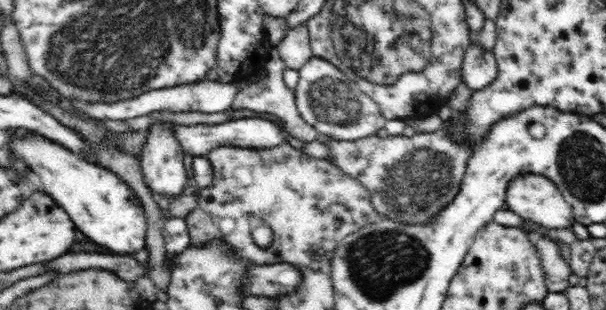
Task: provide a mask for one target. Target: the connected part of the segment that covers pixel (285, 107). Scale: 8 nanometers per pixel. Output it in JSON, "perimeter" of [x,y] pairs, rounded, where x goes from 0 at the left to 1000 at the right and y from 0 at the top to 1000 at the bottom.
{"perimeter":[[[447,148],[441,165],[442,200],[439,245],[432,245],[431,258],[416,268],[401,284],[398,297],[389,303],[383,352],[409,348],[419,361],[442,361],[459,377],[469,403],[467,419],[485,445],[492,445],[502,461],[521,455],[526,442],[525,423],[515,403],[507,400],[492,361],[487,326],[487,290],[480,290],[467,258],[467,235],[472,223],[467,194],[460,181],[460,161],[454,148]]]}

